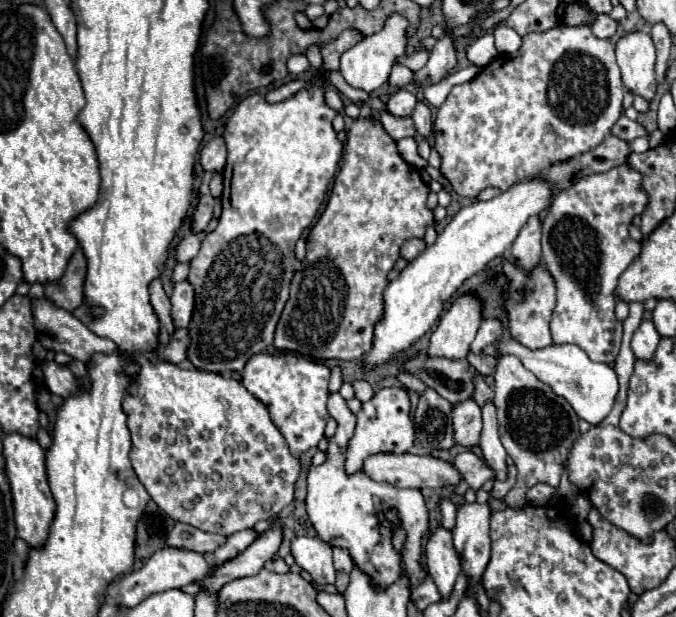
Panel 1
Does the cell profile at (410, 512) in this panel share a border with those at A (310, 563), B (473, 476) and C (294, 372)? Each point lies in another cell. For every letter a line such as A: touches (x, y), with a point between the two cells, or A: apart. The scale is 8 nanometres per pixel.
A: touches (323, 540)
B: apart
C: touches (326, 406)

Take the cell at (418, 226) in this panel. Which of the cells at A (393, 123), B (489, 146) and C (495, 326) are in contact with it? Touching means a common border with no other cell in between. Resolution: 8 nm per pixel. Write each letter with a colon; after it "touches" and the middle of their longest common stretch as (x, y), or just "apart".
A: touches (386, 131)
B: apart
C: apart

